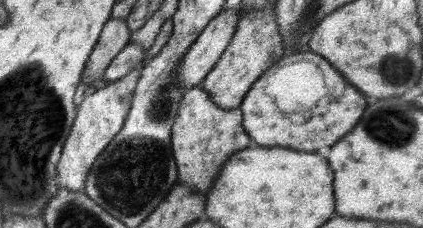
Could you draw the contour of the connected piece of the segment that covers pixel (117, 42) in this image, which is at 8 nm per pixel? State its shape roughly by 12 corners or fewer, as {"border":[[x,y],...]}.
{"border":[[112,17],[90,55],[84,83],[103,79],[131,43],[123,17]]}

